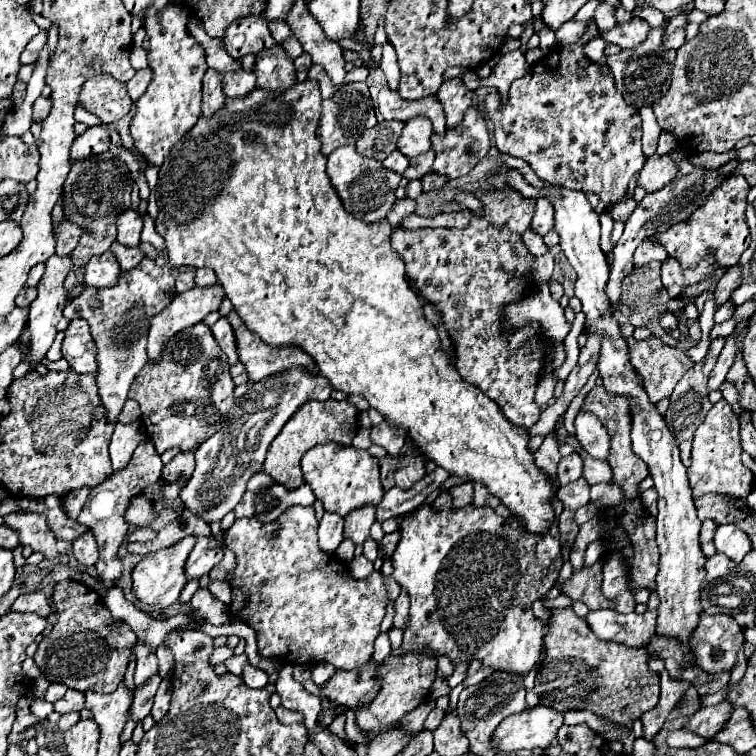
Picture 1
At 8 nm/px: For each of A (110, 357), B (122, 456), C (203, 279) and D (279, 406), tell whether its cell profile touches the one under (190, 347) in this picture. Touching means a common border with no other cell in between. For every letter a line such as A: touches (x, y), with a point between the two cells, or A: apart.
A: touches (134, 378)
B: touches (144, 428)
C: apart
D: touches (221, 425)

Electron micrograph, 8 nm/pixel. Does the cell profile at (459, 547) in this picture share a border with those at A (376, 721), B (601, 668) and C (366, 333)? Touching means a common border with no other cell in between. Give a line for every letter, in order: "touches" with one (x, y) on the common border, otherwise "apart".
A: touches (417, 653)
B: touches (542, 638)
C: touches (528, 530)

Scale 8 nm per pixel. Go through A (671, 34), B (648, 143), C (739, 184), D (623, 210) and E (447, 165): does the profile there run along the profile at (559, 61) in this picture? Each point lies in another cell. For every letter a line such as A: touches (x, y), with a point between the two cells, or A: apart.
A: apart
B: touches (641, 133)
C: apart
D: touches (618, 201)
E: touches (484, 114)

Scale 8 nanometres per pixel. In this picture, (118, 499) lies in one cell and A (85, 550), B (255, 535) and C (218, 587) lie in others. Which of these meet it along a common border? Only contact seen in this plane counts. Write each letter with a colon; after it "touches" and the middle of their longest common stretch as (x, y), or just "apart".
A: touches (97, 547)
B: apart
C: apart

